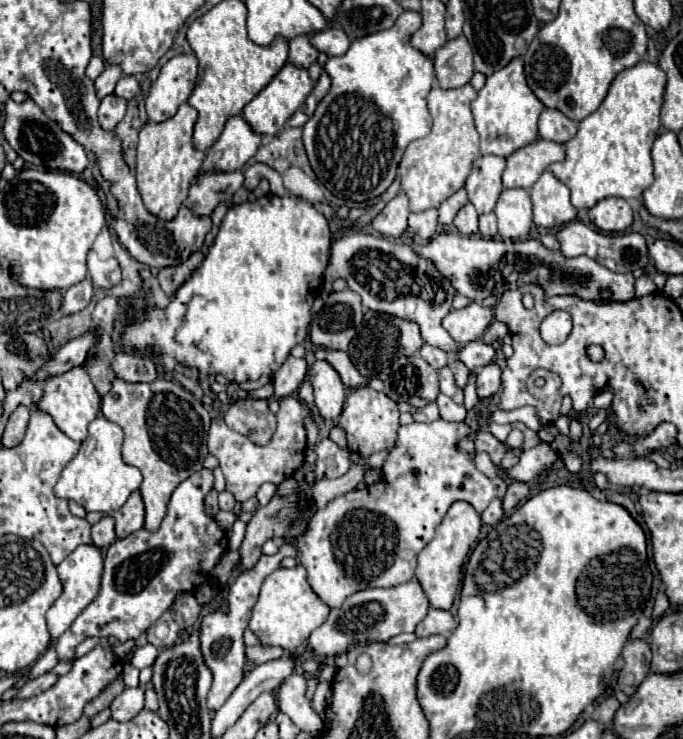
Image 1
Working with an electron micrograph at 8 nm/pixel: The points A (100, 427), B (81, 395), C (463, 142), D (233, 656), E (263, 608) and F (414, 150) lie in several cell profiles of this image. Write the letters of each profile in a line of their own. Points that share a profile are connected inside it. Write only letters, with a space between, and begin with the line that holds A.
A
B
C F
D
E

